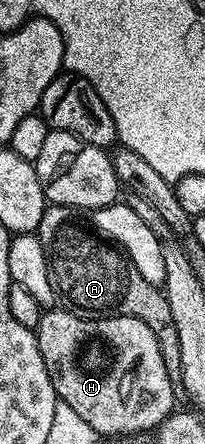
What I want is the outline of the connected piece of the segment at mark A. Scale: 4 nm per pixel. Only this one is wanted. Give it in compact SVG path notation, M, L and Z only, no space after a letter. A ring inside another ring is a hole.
M62 206L48 207L43 220L38 226L37 235L43 241L47 273L51 276L51 284L55 287L57 300L66 311L87 316L91 320L104 320L110 316L128 316L137 318L153 330L157 342L161 346L161 354L165 358L165 370L169 370L169 382L181 385L179 363L181 362L181 346L177 343L177 326L173 326L173 313L169 311L166 295L156 285L145 282L131 261L114 243L108 242L98 231L90 227L82 228L77 221L71 220L72 213Z

